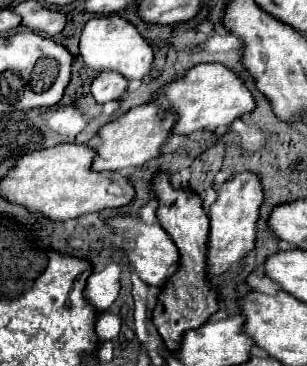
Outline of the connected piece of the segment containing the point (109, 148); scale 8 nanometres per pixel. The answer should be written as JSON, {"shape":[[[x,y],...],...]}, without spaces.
{"shape":[[[142,104],[142,106],[130,108],[128,112],[122,112],[114,120],[102,124],[100,130],[96,132],[96,138],[100,140],[100,144],[94,146],[96,156],[92,160],[92,170],[116,172],[116,170],[132,168],[132,166],[142,166],[146,160],[152,160],[154,156],[160,154],[160,146],[166,142],[170,130],[172,130],[172,120],[174,120],[174,116],[170,112],[166,112],[164,106]]]}

